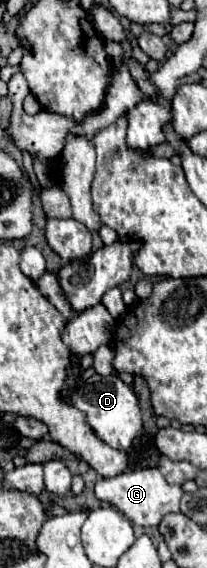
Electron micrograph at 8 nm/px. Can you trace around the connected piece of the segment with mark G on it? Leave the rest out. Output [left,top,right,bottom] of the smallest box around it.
[95,469,183,527]

